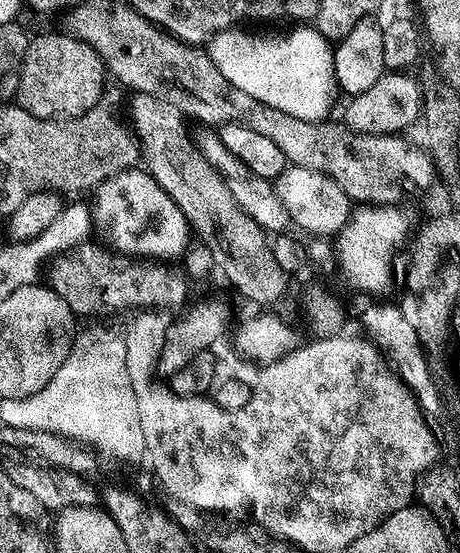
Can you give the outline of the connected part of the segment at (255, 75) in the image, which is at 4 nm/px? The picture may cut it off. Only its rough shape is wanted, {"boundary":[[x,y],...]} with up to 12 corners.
{"boundary":[[216,30],[207,55],[261,104],[321,122],[337,95],[333,46]]}

